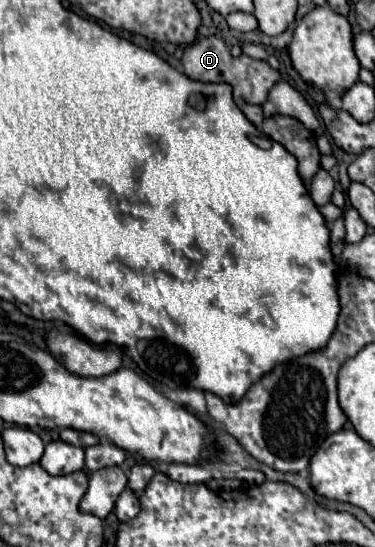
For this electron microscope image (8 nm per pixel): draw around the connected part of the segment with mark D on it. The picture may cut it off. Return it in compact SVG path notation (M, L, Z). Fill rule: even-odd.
M216 35L198 39L192 45L188 45L184 49L180 63L182 63L184 73L190 79L206 81L206 83L230 83L234 87L234 99L246 101L252 105L262 105L268 99L268 91L272 89L272 85L280 81L280 73L274 71L266 61L256 61L256 59L250 59L248 55L232 57L224 39Z

